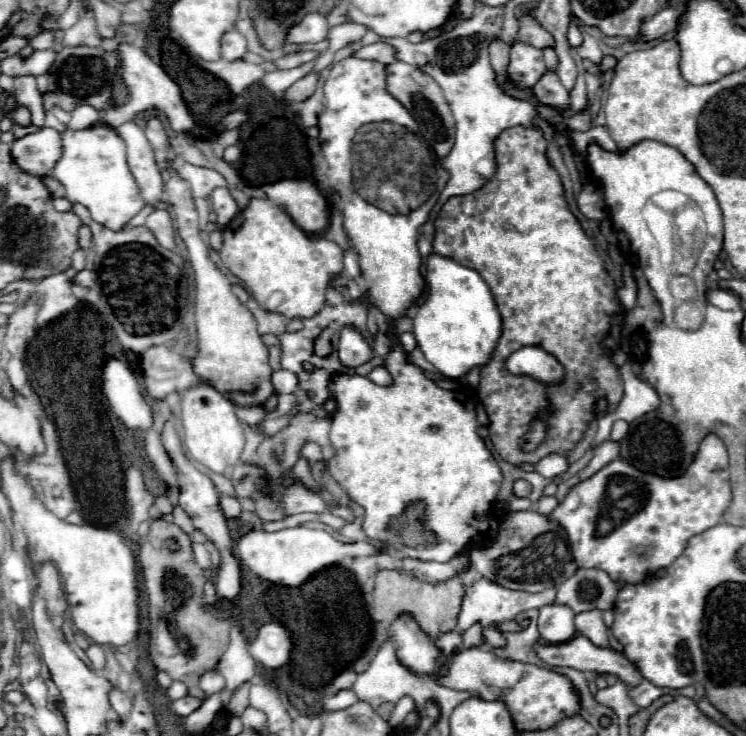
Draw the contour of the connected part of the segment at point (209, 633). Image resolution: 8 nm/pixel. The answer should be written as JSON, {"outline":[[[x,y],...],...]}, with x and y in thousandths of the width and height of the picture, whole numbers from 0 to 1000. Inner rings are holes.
{"outline":[[[208,707],[200,717],[197,734],[189,739],[186,745],[186,766],[192,774],[192,791],[194,791],[194,802],[200,810],[200,842],[202,842],[202,861],[200,861],[200,891],[202,899],[208,902],[210,910],[224,913],[232,924],[248,927],[253,935],[256,946],[264,948],[275,948],[275,940],[267,938],[267,921],[272,918],[272,913],[286,910],[294,902],[294,894],[299,891],[299,886],[307,878],[307,853],[310,848],[304,842],[294,842],[288,840],[283,832],[272,829],[269,821],[269,807],[272,807],[272,774],[261,766],[259,761],[259,747],[256,747],[256,731],[235,712],[216,707]],[[221,734],[235,734],[240,739],[237,747],[227,747],[221,742]]]}

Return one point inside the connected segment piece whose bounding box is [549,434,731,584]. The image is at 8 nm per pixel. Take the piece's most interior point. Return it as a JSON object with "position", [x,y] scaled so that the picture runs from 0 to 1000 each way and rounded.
{"position":[845,721]}

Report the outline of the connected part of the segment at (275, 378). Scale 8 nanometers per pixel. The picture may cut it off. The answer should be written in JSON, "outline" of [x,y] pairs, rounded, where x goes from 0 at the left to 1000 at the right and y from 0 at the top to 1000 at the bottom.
{"outline":[[[369,503],[363,511],[366,527],[371,535],[382,535],[382,533],[398,533],[398,511],[393,505],[385,503]]]}

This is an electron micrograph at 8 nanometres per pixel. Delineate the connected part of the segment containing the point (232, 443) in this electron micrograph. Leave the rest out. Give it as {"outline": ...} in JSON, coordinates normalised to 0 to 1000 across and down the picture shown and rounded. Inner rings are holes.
{"outline":[[[264,524],[245,533],[245,582],[248,582],[248,606],[253,617],[277,633],[286,641],[304,641],[310,633],[320,628],[320,620],[328,606],[328,590],[326,579],[315,563],[315,552],[307,541],[294,535],[283,524]]]}

